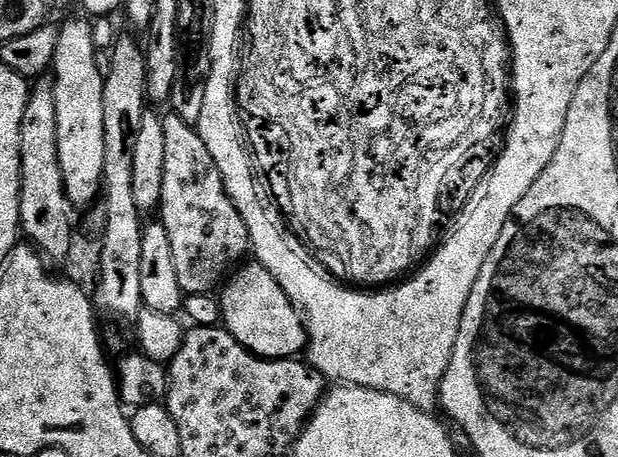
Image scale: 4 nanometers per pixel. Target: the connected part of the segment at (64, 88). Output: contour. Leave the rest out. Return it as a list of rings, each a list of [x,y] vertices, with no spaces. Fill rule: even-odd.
[[[82,19],[67,20],[61,24],[53,65],[57,98],[57,154],[61,158],[63,188],[67,192],[67,200],[76,209],[86,209],[96,203],[105,170],[104,76],[101,70],[97,70],[92,21]]]

